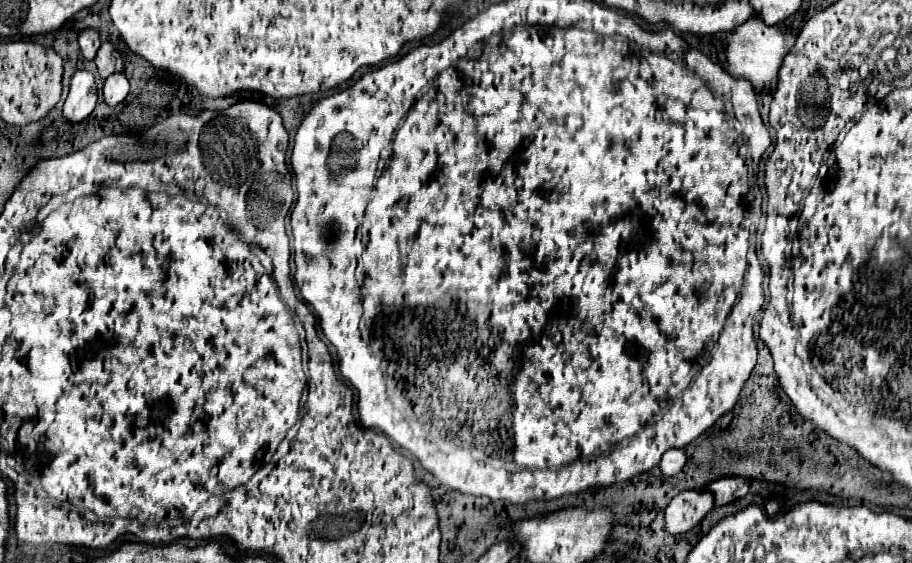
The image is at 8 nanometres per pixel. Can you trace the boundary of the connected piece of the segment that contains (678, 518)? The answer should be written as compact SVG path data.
M689 489L671 499L665 509L665 529L673 535L697 527L715 507L715 497L707 489Z

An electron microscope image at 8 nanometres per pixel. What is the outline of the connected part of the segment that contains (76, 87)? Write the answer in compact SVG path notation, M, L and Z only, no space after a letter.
M81 69L71 77L71 89L63 105L63 115L69 121L83 121L97 103L97 85L93 73Z

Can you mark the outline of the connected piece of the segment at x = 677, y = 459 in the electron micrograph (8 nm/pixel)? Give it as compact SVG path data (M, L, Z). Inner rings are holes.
M671 449L671 451L667 451L667 453L663 455L659 467L661 467L661 473L663 473L663 475L671 477L671 475L677 475L677 473L683 469L685 463L687 463L685 451L683 451L683 449Z

